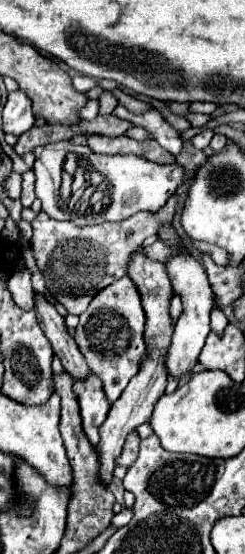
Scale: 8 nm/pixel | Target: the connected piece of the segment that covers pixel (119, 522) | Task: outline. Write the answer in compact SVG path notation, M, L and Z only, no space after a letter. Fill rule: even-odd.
M122 508L118 514L114 514L114 516L112 516L110 526L114 526L114 528L126 526L126 524L130 522L130 518L132 518L132 508Z

